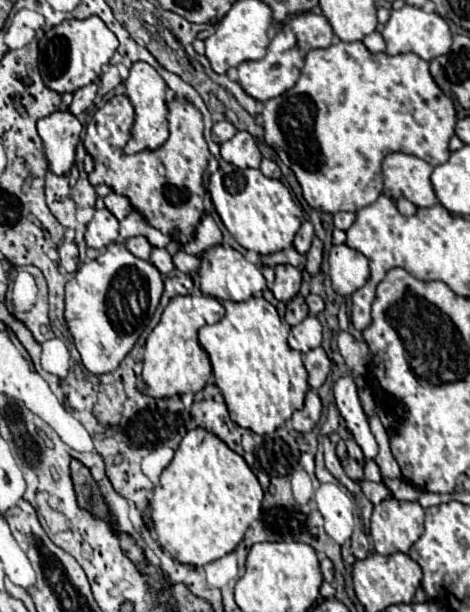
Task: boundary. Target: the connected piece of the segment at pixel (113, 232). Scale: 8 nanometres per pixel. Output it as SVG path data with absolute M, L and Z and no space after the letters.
M107 208L97 210L93 220L87 224L87 232L85 232L87 246L95 248L95 250L103 250L111 242L115 242L117 238L119 238L119 222L117 222L117 218Z

